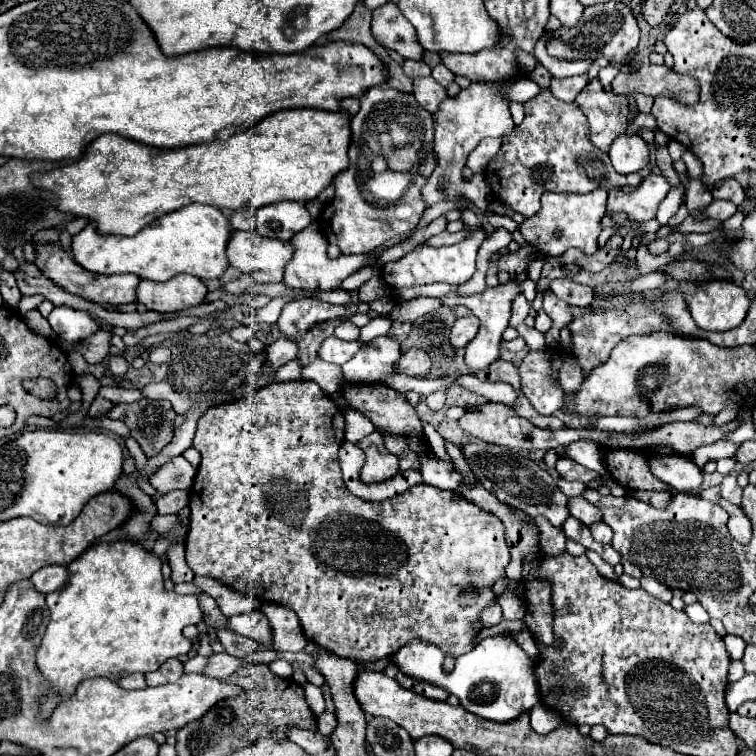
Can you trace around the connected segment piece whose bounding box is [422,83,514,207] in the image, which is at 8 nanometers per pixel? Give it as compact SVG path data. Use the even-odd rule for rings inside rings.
M472 83L470 87L460 89L456 97L446 97L438 111L434 113L434 151L436 151L436 169L430 175L428 183L422 189L422 199L426 205L434 205L438 201L456 199L464 195L464 177L462 167L466 165L466 157L486 137L502 137L512 131L514 121L510 117L510 99L506 97L504 89L510 83Z

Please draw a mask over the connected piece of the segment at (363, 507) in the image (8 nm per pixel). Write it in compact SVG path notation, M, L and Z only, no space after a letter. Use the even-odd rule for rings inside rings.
M290 381L290 383L270 383L250 395L244 395L236 401L222 403L210 407L200 419L194 437L194 449L202 455L202 463L198 467L196 479L190 487L190 525L186 533L186 563L196 575L212 577L244 595L258 597L266 603L280 603L296 611L304 635L322 649L328 649L336 655L352 657L360 663L364 661L378 661L392 655L398 647L402 647L408 639L426 639L436 643L444 655L454 657L466 655L476 647L476 625L480 623L480 615L484 611L484 603L492 603L496 599L494 583L506 577L506 567L510 563L510 551L504 539L504 523L472 505L464 497L454 491L440 491L432 485L414 485L408 491L386 499L386 501L366 501L352 495L342 479L342 471L338 465L338 449L344 443L344 413L336 403L312 381ZM468 591L476 591L472 595L472 603L464 603L464 595Z

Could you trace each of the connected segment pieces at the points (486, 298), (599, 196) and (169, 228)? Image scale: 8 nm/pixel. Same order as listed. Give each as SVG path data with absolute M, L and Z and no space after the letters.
M512 279L504 285L498 285L494 289L486 289L478 295L470 295L470 297L460 297L460 295L448 295L444 297L442 301L452 307L454 303L460 303L464 307L468 307L472 311L472 315L476 315L480 319L480 331L478 335L466 345L466 353L464 353L464 359L466 359L466 365L472 369L472 371L480 371L480 369L486 369L490 363L494 363L496 359L500 359L500 339L502 339L502 333L504 329L508 327L508 321L510 321L510 311L512 311L512 299L522 293L520 285Z
M596 189L586 195L580 193L544 193L542 209L530 219L526 217L520 225L520 233L528 243L542 247L548 255L560 255L570 247L584 253L594 253L598 249L598 237L602 233L602 217L606 213L608 191Z
M190 203L180 211L160 217L156 223L144 227L134 237L98 235L96 223L88 223L72 237L74 261L92 273L134 273L140 279L168 281L172 275L188 273L198 279L218 279L228 269L226 247L234 227L220 209L200 203Z

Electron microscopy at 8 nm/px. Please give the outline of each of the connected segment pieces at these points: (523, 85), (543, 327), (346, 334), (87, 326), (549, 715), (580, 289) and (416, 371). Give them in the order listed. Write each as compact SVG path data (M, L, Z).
M520 79L520 81L512 83L506 93L512 101L526 103L528 99L534 99L540 93L540 87L536 87L536 83L532 83L532 79Z
M543 309L538 310L534 318L534 328L536 328L539 332L546 333L551 328L552 321Z
M340 323L336 327L336 335L342 341L358 341L360 339L360 329L356 325L352 325L352 323Z
M54 307L48 317L52 331L68 343L78 343L98 331L98 323L86 313L70 307Z
M538 703L536 707L530 709L530 725L540 735L554 731L560 723L562 723L562 719L556 715L556 711L548 711L544 707L544 703Z
M554 279L548 287L558 299L566 301L568 305L576 305L576 307L588 307L594 299L592 289L588 285L576 283L572 279Z
M410 349L406 351L396 363L394 363L394 369L396 373L404 373L404 375L410 375L410 377L420 377L420 375L426 375L430 367L430 357L422 351L422 349Z

